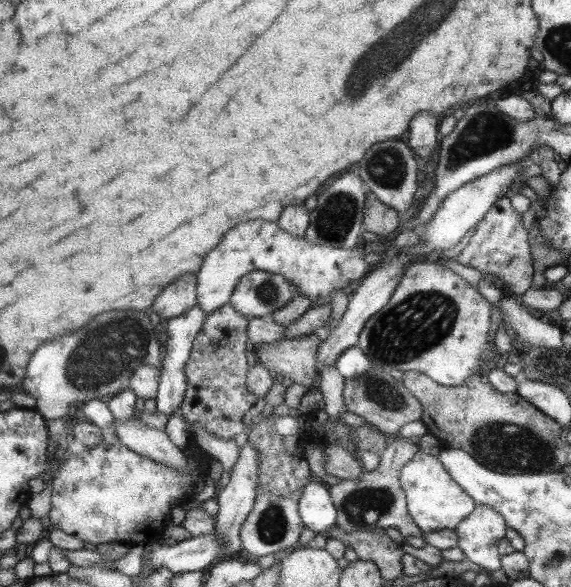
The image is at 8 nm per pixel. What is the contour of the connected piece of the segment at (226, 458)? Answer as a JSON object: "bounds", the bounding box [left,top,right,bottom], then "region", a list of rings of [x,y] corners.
{"bounds":[191,423,238,499],"region":[[[193,423],[191,425],[191,436],[194,438],[196,444],[202,449],[202,451],[209,455],[211,458],[217,460],[222,467],[222,473],[218,479],[218,485],[214,487],[212,498],[216,499],[219,492],[223,490],[223,487],[228,483],[230,474],[229,471],[233,468],[233,465],[238,459],[237,443],[233,438],[219,439],[214,435],[205,433],[200,428],[197,429],[197,425]]]}

